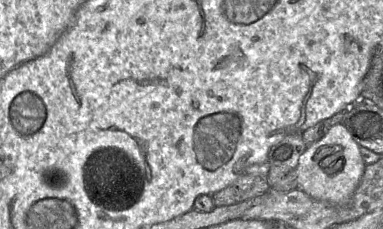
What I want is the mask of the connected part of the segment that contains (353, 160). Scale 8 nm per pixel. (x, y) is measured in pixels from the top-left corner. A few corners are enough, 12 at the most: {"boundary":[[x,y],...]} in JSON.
{"boundary":[[342,122],[308,145],[298,188],[346,205],[366,167]]}

